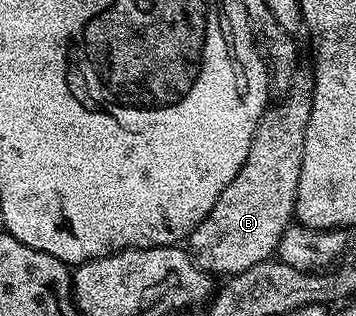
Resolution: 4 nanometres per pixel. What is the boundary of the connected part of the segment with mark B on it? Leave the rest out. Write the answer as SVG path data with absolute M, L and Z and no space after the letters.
M303 69L297 70L288 90L283 92L284 100L265 107L240 172L222 189L214 209L188 236L186 243L193 264L209 276L231 277L277 254L279 241L294 219L313 82L309 72L307 75Z

